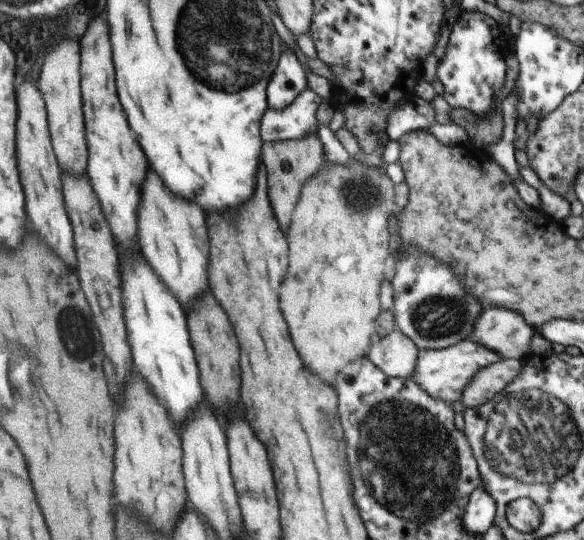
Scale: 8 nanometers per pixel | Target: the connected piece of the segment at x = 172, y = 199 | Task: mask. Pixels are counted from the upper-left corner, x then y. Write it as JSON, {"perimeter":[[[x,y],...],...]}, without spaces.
{"perimeter":[[[150,169],[150,179],[146,179],[146,195],[142,195],[142,243],[140,251],[144,259],[158,271],[158,277],[178,295],[178,303],[188,305],[194,301],[196,295],[200,295],[206,287],[206,263],[208,263],[208,237],[206,237],[206,225],[204,225],[204,215],[200,207],[184,197],[174,195],[164,187],[158,175]]]}

